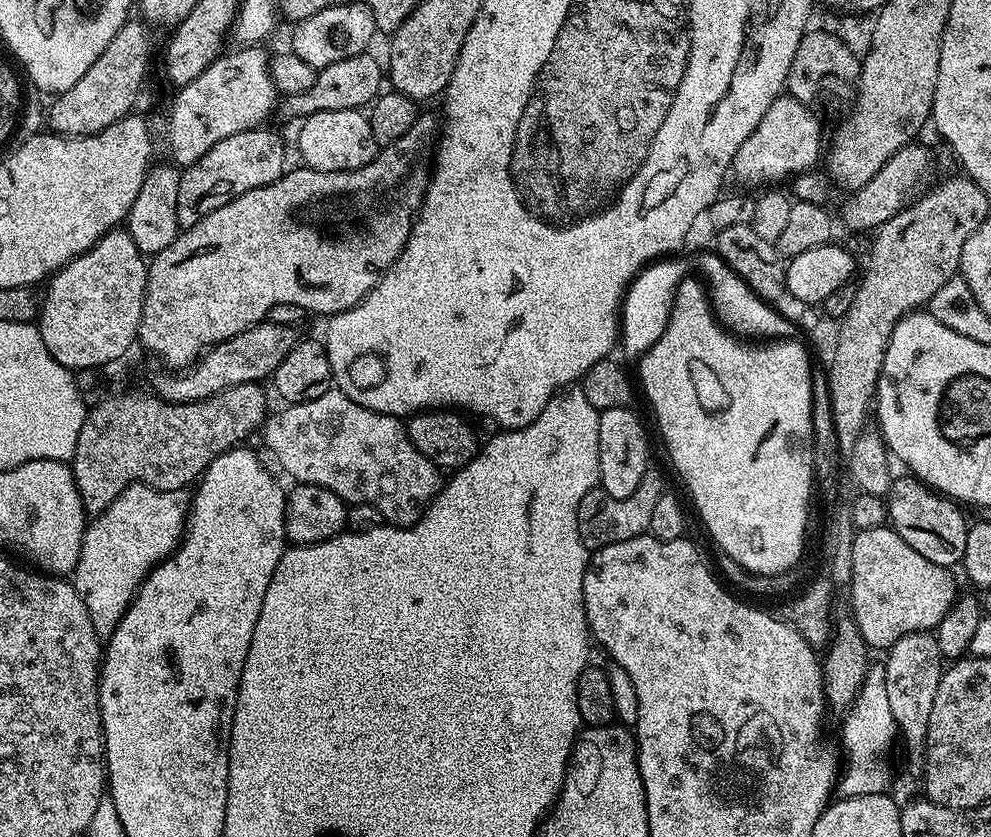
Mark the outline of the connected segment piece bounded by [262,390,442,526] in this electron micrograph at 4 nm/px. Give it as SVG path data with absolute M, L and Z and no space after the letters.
M333 390L310 402L288 404L281 412L273 411L262 425L264 444L276 455L284 472L297 484L326 486L349 505L369 504L377 508L385 521L393 526L416 523L432 502L442 484L435 464L412 445L408 429L397 417L387 416L356 404L342 391Z

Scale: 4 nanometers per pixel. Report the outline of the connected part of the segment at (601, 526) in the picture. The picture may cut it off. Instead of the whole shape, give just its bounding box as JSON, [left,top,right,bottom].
[578,466,664,550]

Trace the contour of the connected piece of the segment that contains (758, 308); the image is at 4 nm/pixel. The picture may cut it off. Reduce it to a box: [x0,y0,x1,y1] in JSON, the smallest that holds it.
[696,251,797,338]

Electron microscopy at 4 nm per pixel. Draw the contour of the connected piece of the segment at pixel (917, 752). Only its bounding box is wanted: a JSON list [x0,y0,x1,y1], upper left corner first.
[883,631,944,780]

